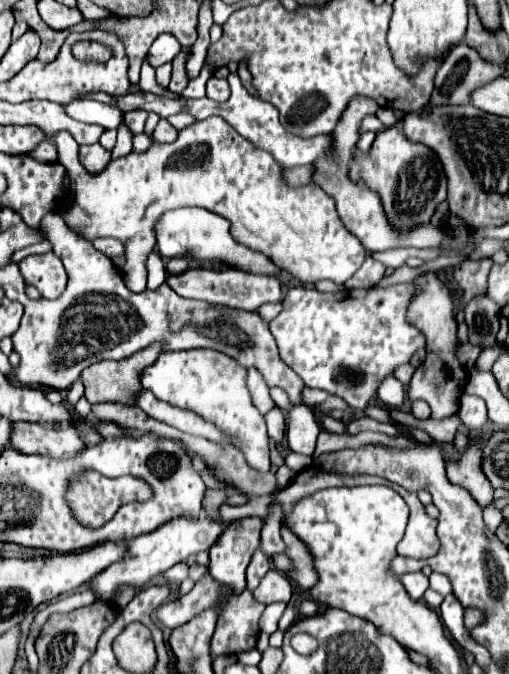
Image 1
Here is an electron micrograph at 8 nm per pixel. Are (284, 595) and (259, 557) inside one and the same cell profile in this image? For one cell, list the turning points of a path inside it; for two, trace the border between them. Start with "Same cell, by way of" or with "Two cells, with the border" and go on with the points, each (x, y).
Two cells, with the border (252, 592), (255, 591), (255, 589), (259, 586), (261, 579), (263, 579), (263, 577), (273, 567)

